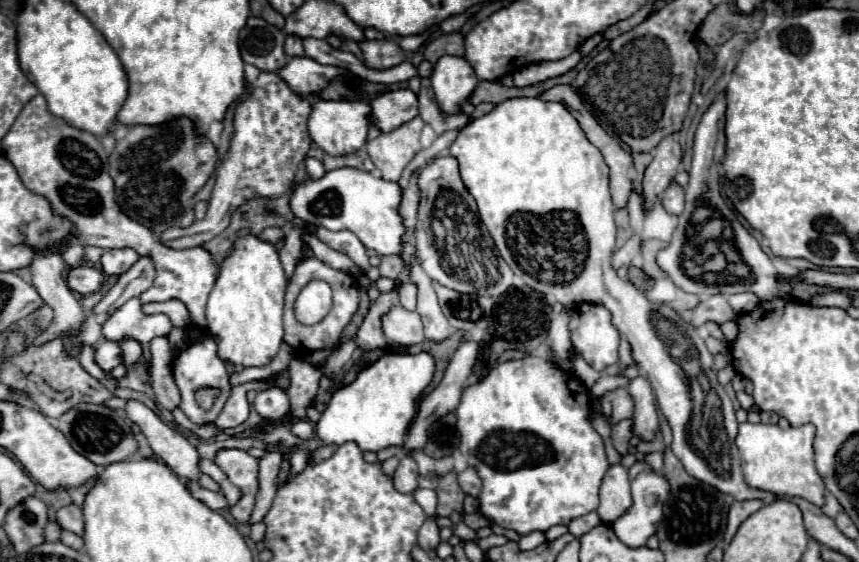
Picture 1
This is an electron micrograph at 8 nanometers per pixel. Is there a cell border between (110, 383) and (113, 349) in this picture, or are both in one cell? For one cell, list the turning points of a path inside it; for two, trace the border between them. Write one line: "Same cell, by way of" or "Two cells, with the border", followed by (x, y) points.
Two cells, with the border (96, 345), (95, 361), (99, 364), (99, 367), (102, 367), (105, 371), (110, 372)

